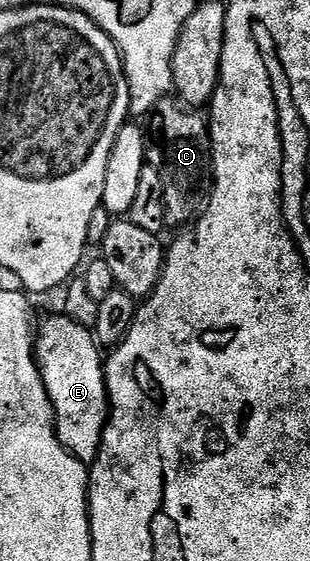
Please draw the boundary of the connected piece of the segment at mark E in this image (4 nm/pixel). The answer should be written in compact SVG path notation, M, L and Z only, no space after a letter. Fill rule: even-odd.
M64 313L38 325L35 330L35 353L37 367L41 370L43 384L49 393L53 413L57 420L57 435L62 444L78 460L92 464L109 425L109 393L105 387L105 362L102 347L92 329L80 326Z

